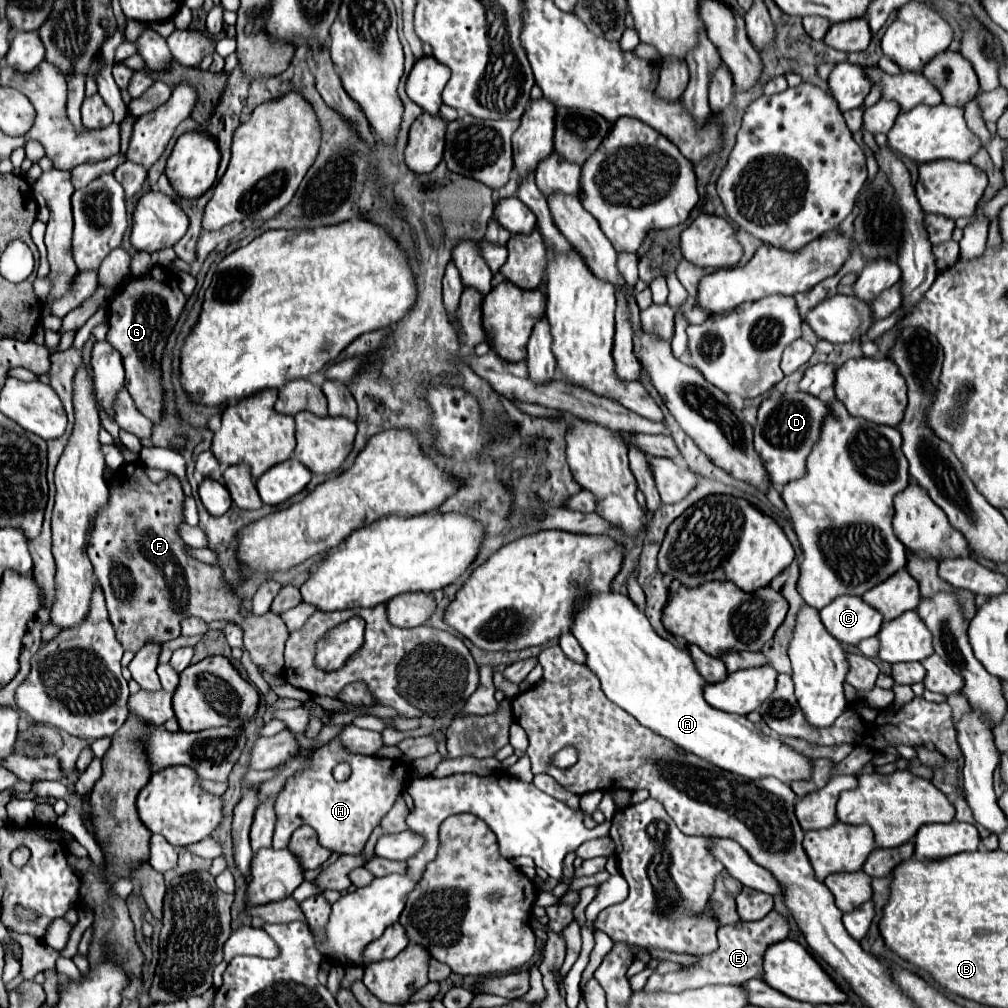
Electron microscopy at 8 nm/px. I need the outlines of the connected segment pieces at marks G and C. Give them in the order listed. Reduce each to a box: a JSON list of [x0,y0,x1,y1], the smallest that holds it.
[[106,267,186,425],[820,597,884,645]]

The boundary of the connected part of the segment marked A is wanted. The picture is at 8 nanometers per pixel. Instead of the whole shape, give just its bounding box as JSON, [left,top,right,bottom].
[572,593,812,785]

